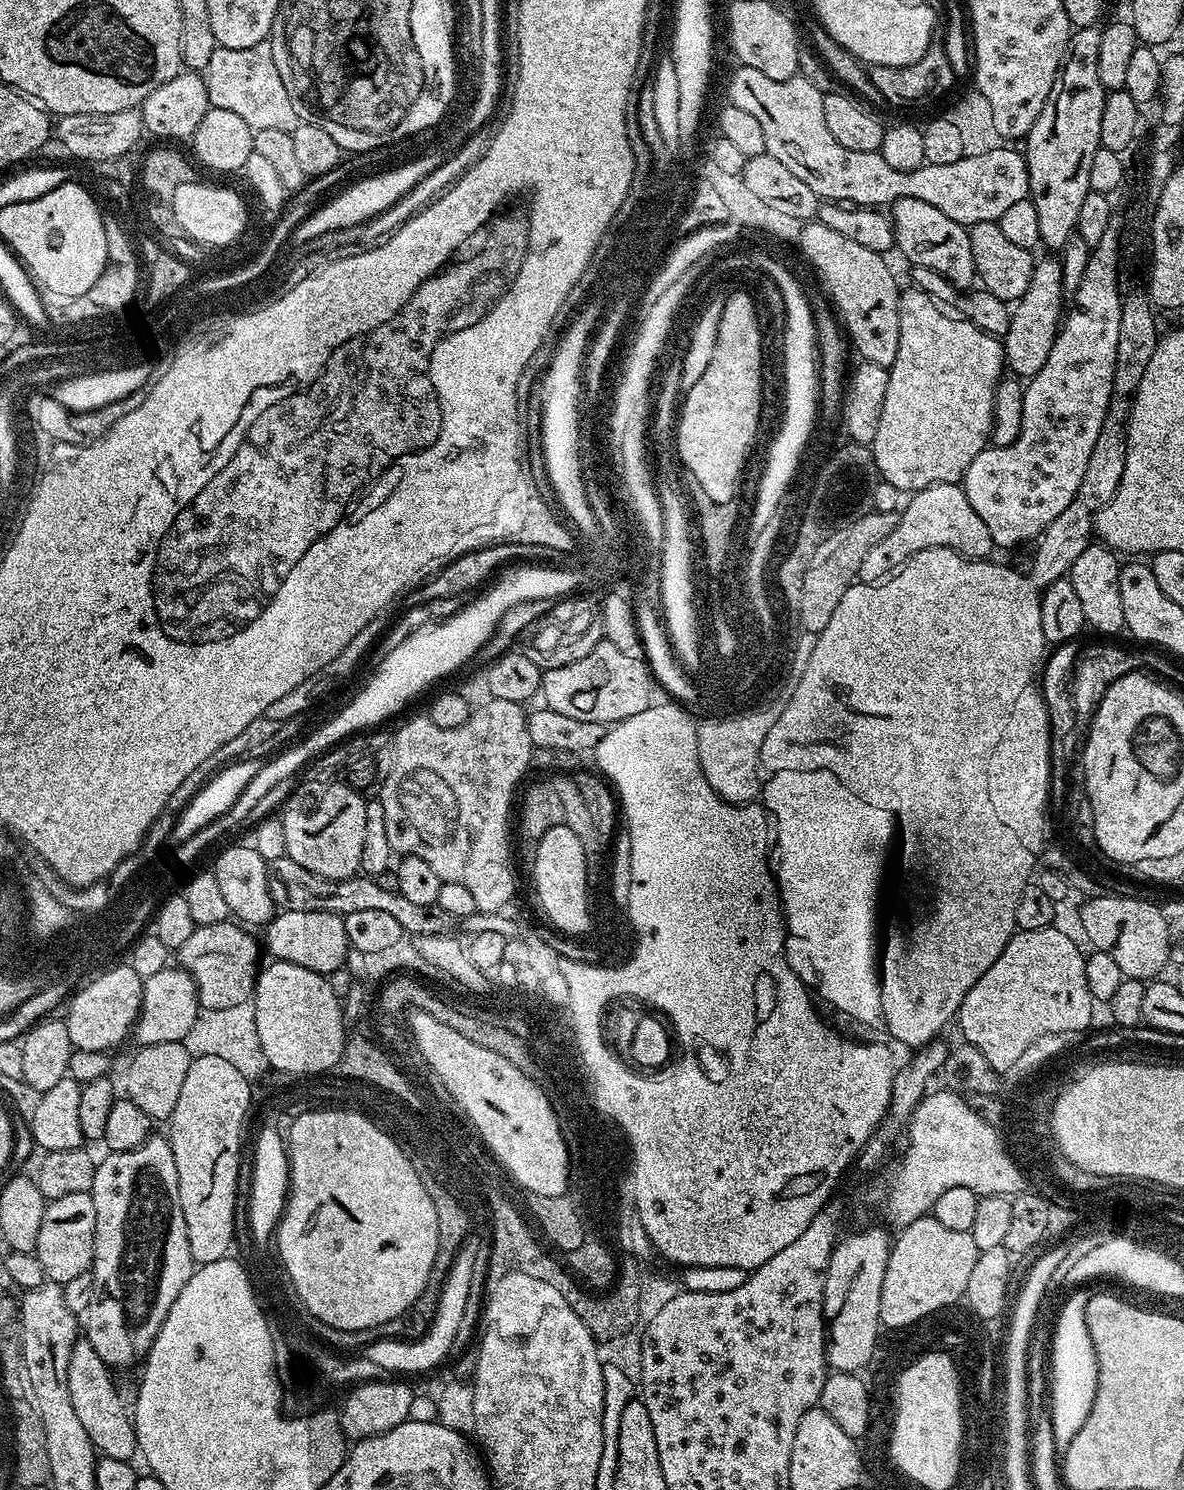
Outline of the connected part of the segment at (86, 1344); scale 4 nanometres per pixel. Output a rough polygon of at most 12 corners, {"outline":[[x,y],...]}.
{"outline":[[86,1338],[70,1354],[68,1389],[100,1456],[131,1461],[134,1416],[113,1369]]}

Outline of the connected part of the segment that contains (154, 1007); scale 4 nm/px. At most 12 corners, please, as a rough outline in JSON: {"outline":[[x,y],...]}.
{"outline":[[179,966],[144,978],[137,1045],[182,1042],[202,1011]]}

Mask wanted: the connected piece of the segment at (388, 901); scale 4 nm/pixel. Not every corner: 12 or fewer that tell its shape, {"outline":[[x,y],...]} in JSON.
{"outline":[[270,861],[280,912],[383,910],[412,938],[447,936],[454,917],[382,890],[371,876],[323,880]]}

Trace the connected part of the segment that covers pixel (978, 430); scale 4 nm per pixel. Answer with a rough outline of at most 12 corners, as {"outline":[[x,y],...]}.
{"outline":[[921,288],[870,445],[901,493],[960,484],[1004,345]]}

